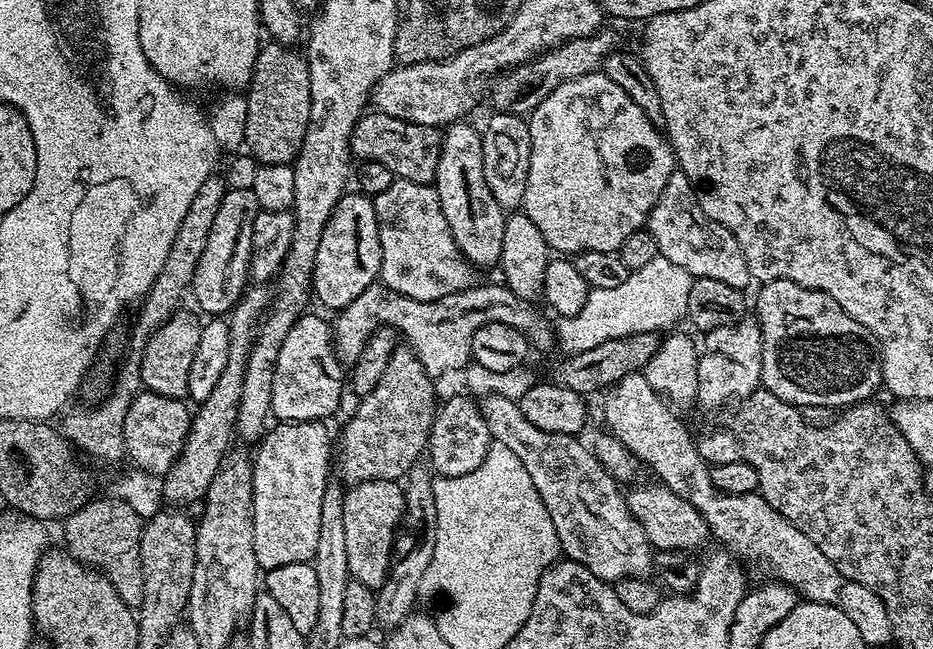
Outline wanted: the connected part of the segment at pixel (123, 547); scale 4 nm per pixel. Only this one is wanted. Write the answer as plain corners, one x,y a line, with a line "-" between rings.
119,495
104,496
101,500
92,498
84,504
76,513
72,513
63,521
64,527
64,544
63,547
78,562
87,564
89,568
95,568
97,572
102,573
118,590
118,598
126,602
130,609
139,609
142,602
142,562
140,561
140,539
145,521
140,518
138,513
134,512
133,507
128,506
126,501
122,500

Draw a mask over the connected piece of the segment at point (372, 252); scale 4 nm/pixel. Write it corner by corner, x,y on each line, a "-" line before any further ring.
359,190
345,191
334,206
326,230
322,230
322,242
318,242
318,258
314,258
312,292
328,308
343,310
366,290
377,283
382,262
382,246
378,238
378,214
376,201

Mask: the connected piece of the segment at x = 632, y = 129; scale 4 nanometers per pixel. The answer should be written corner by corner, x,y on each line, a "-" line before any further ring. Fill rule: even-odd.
597,70
586,74
582,78
574,78
570,82
562,82
558,90
554,90
550,95
538,105
527,117
528,129
530,130
530,174
526,178
526,194
522,211
542,230
542,238
546,238
549,249
553,253
569,252
575,254
586,250
602,250
603,252
616,252
630,238
630,234
641,231
647,225
648,215
653,206
658,202
666,182
672,172
677,171
676,155
672,153
672,145
662,135
661,129
650,122
650,118
643,113
642,107
636,106
631,98
622,90
621,86
612,82
604,75
603,71

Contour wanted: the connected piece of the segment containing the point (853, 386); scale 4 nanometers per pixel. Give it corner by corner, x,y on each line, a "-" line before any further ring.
769,280
759,288
754,320
761,330
763,391
801,410
843,410
881,391
877,345
866,326
854,322
834,298
789,280

